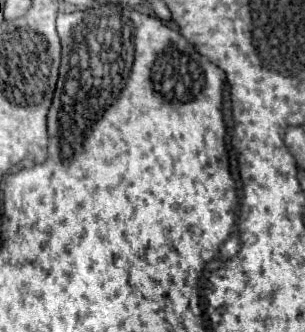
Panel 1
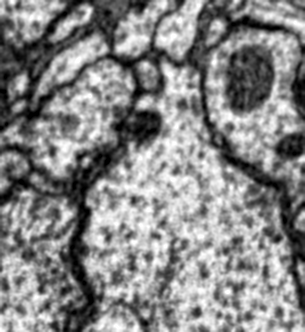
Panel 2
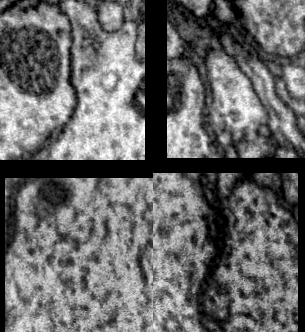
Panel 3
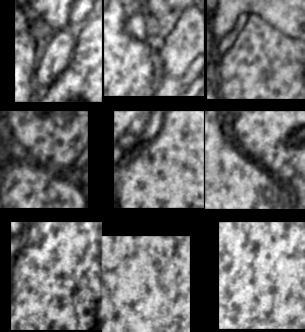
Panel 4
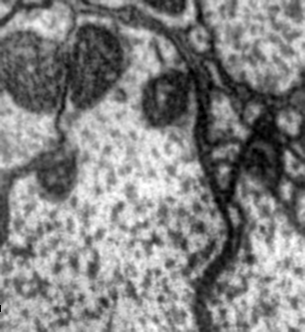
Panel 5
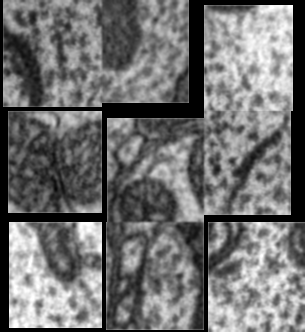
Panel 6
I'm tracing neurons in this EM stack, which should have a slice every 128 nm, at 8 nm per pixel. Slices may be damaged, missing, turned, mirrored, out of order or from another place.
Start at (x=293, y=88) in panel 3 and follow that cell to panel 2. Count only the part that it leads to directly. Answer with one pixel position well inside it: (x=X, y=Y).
(x=17, y=87)

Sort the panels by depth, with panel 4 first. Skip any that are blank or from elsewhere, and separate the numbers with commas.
4, 2, 3, 5, 6, 1

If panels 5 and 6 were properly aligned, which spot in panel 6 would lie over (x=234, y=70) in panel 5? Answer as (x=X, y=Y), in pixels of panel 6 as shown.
(x=169, y=70)

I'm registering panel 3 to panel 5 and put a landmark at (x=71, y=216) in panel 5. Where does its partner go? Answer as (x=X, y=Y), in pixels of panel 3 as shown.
(x=79, y=217)

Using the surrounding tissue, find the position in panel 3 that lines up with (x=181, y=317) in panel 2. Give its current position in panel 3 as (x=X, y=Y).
(x=121, y=321)

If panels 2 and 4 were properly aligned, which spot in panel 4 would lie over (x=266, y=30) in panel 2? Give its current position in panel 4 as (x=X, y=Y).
(x=283, y=21)

